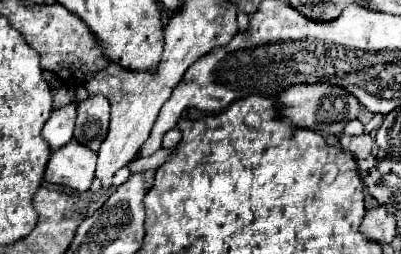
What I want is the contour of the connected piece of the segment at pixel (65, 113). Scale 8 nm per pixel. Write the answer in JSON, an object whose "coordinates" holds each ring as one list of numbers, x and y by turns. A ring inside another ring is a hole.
{"coordinates":[[67,104,51,112,51,118,43,126,43,140,49,144,51,150,59,150,73,138,76,116,76,104]]}

